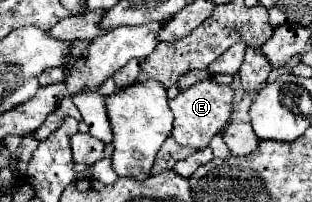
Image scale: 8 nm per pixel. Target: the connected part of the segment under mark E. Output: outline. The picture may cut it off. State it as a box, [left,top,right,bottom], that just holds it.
[169,80,233,150]

